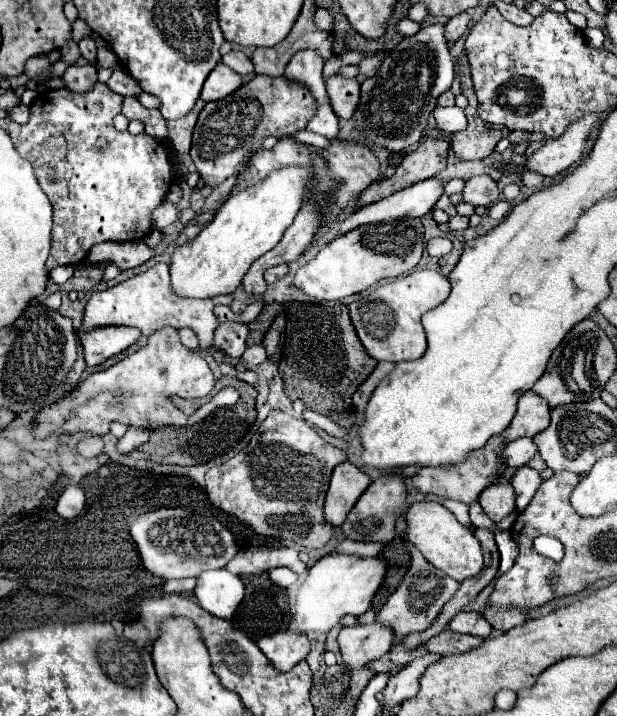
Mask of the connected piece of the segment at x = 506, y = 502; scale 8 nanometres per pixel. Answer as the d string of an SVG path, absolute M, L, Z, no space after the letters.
M493 484L481 492L479 504L493 522L499 522L515 510L515 492L511 484Z

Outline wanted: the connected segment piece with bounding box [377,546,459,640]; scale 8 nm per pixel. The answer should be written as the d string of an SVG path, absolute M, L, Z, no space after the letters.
M411 546L411 566L409 566L401 586L389 596L385 606L379 610L377 622L391 628L391 632L395 634L397 640L401 640L403 636L409 636L413 632L423 632L427 626L433 624L435 616L439 616L439 612L447 604L447 600L451 600L451 596L457 590L459 590L459 582L451 580L441 570L433 568L427 560L423 560L421 552L415 550L415 546Z

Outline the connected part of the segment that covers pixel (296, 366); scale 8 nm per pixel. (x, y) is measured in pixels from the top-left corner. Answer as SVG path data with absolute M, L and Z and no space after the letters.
M289 302L285 304L287 316L287 336L283 344L281 362L279 362L279 372L285 384L285 394L289 400L303 400L307 410L313 410L317 414L327 416L329 412L347 412L353 410L351 396L353 392L367 380L367 376L375 370L377 360L367 354L367 364L365 364L365 348L351 324L349 318L349 308L347 304L335 302L335 304L325 304L325 302Z

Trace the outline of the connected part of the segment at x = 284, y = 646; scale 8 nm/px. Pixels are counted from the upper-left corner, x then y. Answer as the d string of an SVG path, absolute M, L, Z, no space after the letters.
M291 630L261 636L257 640L257 646L271 660L271 664L281 672L291 670L297 662L301 662L309 654L307 634L299 634Z

